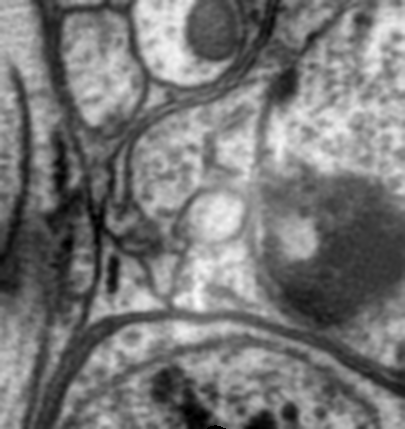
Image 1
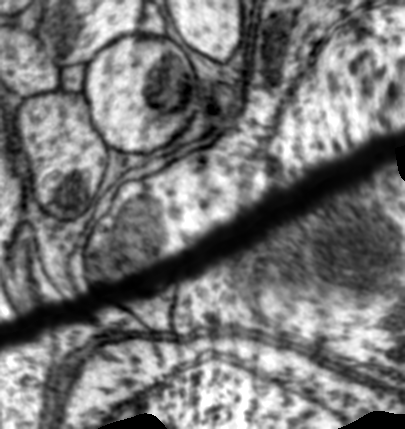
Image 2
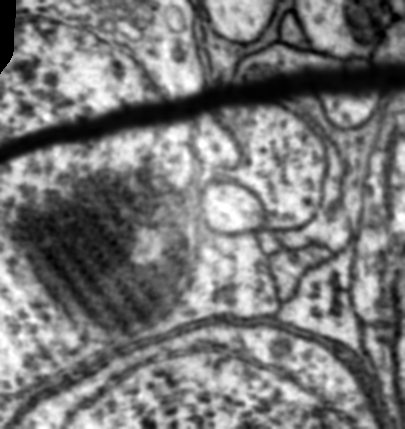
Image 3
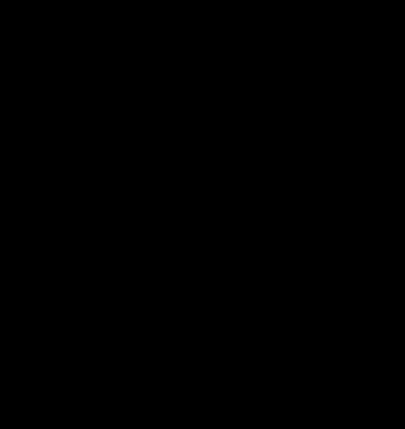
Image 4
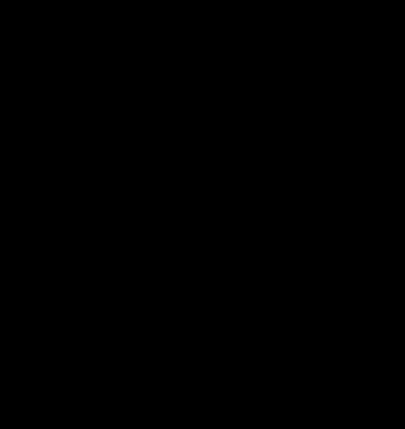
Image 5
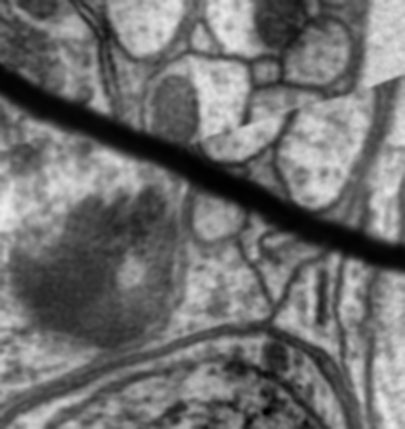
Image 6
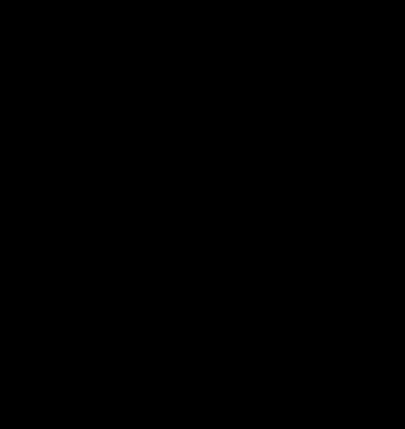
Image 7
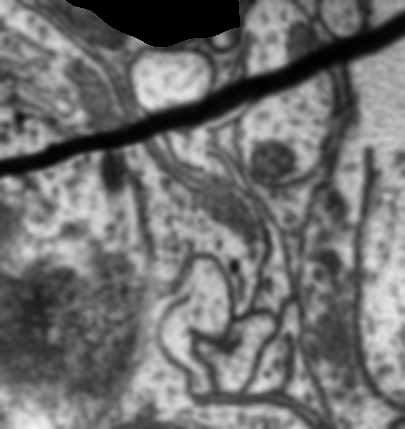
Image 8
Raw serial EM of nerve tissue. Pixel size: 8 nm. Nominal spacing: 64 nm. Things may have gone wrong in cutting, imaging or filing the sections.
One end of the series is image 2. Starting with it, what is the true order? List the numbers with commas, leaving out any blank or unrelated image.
2, 8, 1, 3, 6

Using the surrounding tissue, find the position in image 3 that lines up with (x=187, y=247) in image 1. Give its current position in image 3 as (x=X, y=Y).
(x=260, y=249)

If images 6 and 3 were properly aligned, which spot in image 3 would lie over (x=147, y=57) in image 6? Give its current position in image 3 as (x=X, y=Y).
(x=237, y=37)

